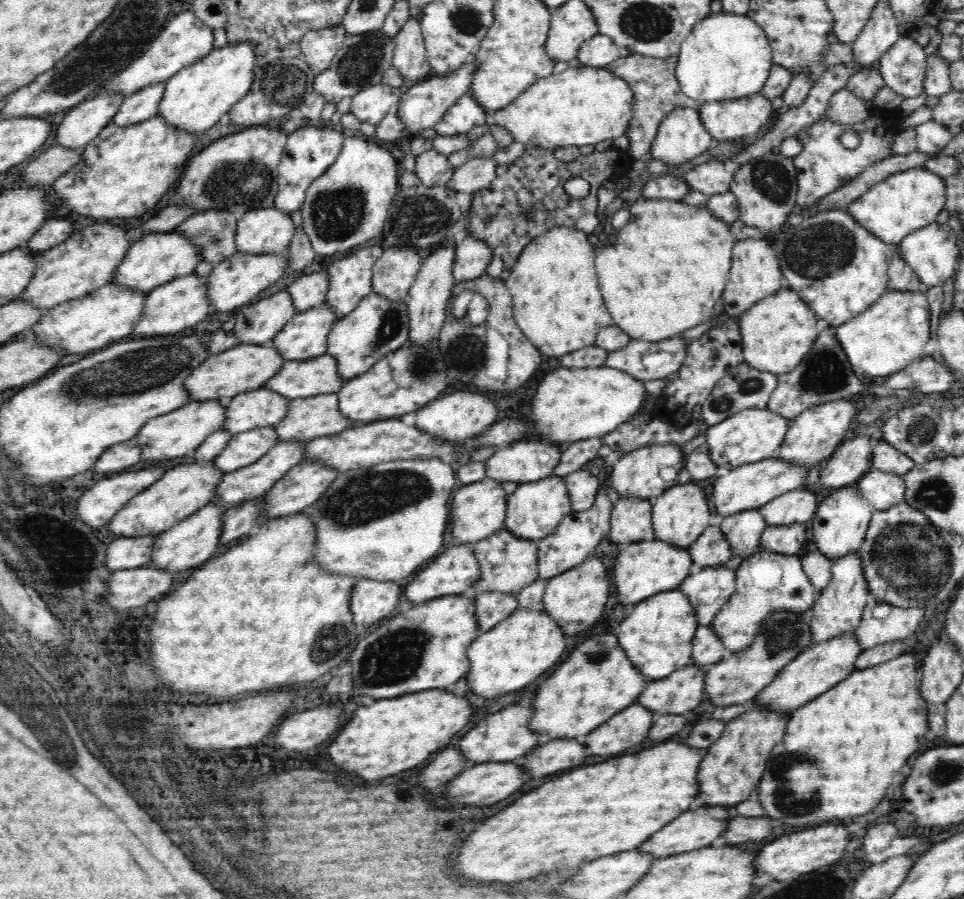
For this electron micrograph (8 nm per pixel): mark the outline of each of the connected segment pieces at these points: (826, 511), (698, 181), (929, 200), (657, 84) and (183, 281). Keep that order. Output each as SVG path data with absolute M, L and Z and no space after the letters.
M856 485L835 489L817 506L813 516L812 536L817 550L828 560L860 550L874 512L875 508L861 495Z
M714 159L693 167L684 174L683 178L690 189L698 190L710 197L730 191L733 173L734 170L728 162Z
M922 166L896 172L888 179L878 182L845 209L862 228L891 246L899 245L905 236L936 221L938 214L944 209L945 200L943 178Z
M640 53L627 54L605 66L616 76L623 78L633 92L633 117L629 120L626 136L629 138L628 152L634 159L647 159L653 140L656 138L660 123L676 107L697 109L700 102L688 98L679 87L675 75L679 55L664 58L650 57Z
M194 273L180 276L180 278L156 287L145 296L144 308L135 324L136 328L134 328L131 338L134 336L140 338L140 336L176 334L184 328L196 326L212 312L207 290L207 277L198 277Z

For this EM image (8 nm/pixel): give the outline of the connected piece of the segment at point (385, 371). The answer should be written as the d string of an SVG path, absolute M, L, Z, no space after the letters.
M432 340L424 346L406 343L399 350L389 354L374 364L366 373L344 383L336 393L340 414L357 424L396 419L425 408L438 400L440 392L448 386L446 364L440 358L439 340Z

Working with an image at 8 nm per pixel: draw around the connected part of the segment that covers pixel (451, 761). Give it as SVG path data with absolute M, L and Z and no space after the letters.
M450 746L446 750L442 750L430 766L426 766L422 770L422 774L418 776L418 784L426 790L436 790L446 786L450 780L454 780L454 776L458 776L464 770L464 756L460 754L458 746Z

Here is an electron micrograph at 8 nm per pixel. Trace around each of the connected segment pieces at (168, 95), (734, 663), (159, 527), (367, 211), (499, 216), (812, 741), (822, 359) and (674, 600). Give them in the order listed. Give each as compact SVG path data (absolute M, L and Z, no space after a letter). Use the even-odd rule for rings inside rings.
M251 42L228 44L212 49L204 58L179 70L165 82L158 112L170 126L194 133L200 138L214 124L224 122L229 110L248 94L255 67L255 52Z
M811 608L804 614L786 611L770 614L760 624L760 632L744 652L728 652L720 662L716 662L706 671L704 696L714 706L732 706L746 702L749 705L755 696L776 678L786 664L791 663L801 652L812 646L809 625L812 617Z
M213 461L180 464L167 470L152 486L133 496L107 524L116 537L159 535L211 502L217 484L224 477Z
M356 132L348 133L334 164L331 164L330 168L327 168L326 172L308 187L301 208L302 227L311 240L315 254L332 256L338 252L350 252L382 232L384 222L388 220L388 212L394 207L395 195L399 190L396 164L394 155L384 147L380 147L379 142L373 138L366 138Z
M528 146L523 154L515 161L498 165L496 167L496 178L488 188L478 190L473 193L473 199L469 213L470 218L468 224L469 234L478 240L483 240L492 251L494 256L501 256L503 260L503 268L511 271L516 264L520 252L536 238L551 228L556 226L568 225L570 228L584 231L586 234L594 232L594 228L598 226L599 220L596 218L596 210L598 208L598 198L596 192L602 186L604 180L608 180L615 173L616 156L613 149L603 152L594 151L588 156L580 155L570 162L562 162L558 160L553 151L544 150L539 146ZM572 178L584 178L590 184L589 194L584 198L574 199L570 197L564 190L564 184Z
M906 652L878 666L855 669L846 680L791 714L784 738L772 749L767 760L759 782L760 792L755 793L768 818L784 822L781 826L818 826L868 814L882 802L894 776L902 770L912 752L920 748L924 734L928 732L926 702L920 700L916 686L916 660L914 655Z
M826 328L824 332L820 332L818 340L812 346L812 352L808 352L808 356L798 364L797 368L792 369L792 372L777 375L777 387L772 392L766 408L790 422L807 408L841 399L850 400L858 392L862 394L864 384L854 375L852 366L848 364L848 358L844 354L840 342L836 340L834 328Z
M677 587L650 596L632 610L628 610L628 616L621 622L616 635L630 662L648 680L660 680L676 669L692 664L692 640L698 625L694 607L684 592Z

